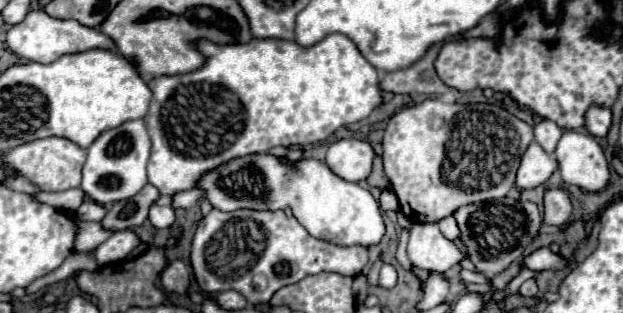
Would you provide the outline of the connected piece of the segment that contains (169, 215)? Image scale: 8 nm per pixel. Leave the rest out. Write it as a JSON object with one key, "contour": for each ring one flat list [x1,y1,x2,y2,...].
{"contour":[[157,206,149,208,149,220,155,228,169,228,175,222,175,210,171,206]]}

